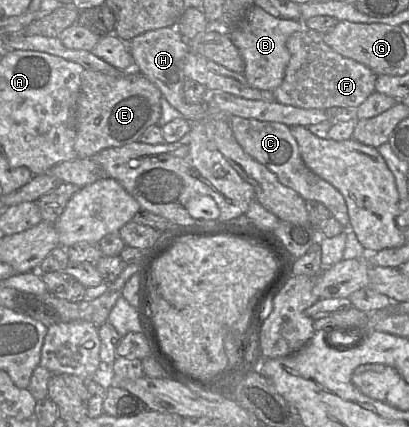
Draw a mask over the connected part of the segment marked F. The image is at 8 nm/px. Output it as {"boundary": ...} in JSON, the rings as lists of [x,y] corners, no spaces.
{"boundary":[[[304,28],[288,38],[286,47],[290,60],[281,85],[273,91],[275,101],[280,104],[303,109],[356,109],[375,91],[375,80],[378,76],[363,64],[334,52],[323,42],[322,33]]]}

